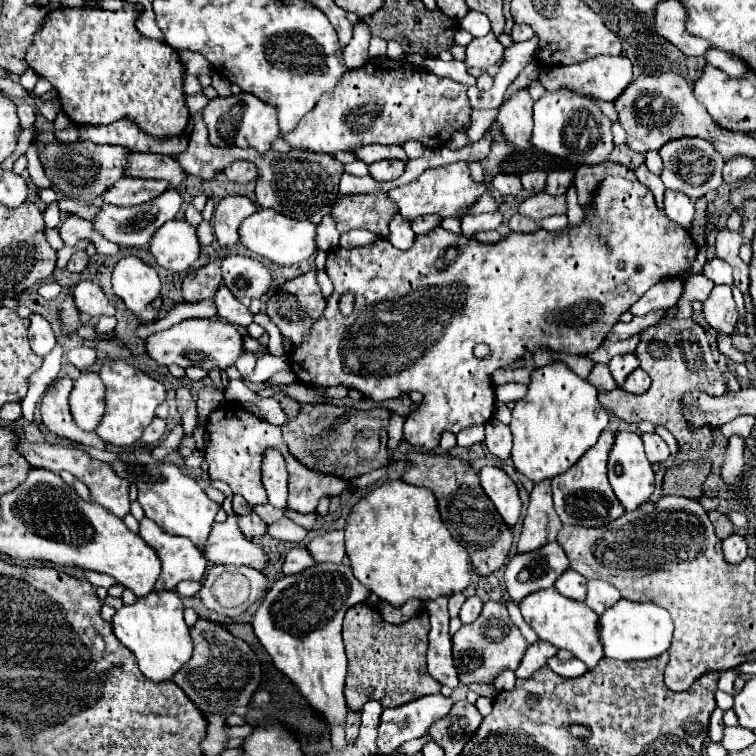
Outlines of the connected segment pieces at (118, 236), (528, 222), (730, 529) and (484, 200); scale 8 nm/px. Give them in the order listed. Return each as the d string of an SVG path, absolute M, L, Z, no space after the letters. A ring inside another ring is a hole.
M166 189L162 195L158 195L156 199L136 205L136 207L112 207L112 205L102 205L100 215L94 221L94 229L98 233L102 233L106 239L110 239L116 245L126 245L126 247L142 247L148 243L150 235L164 225L166 221L174 219L176 213L180 211L184 199L176 189Z
M514 215L510 221L508 221L508 227L516 233L532 233L538 229L538 223L530 217L524 217L524 215Z
M710 511L708 517L710 517L710 521L714 523L716 533L718 533L720 539L726 539L728 535L734 533L734 525L732 525L732 521L730 521L724 513L720 513L720 511Z
M486 191L478 201L468 210L468 214L481 214L486 212L495 212L500 209L500 203L492 197L490 191Z

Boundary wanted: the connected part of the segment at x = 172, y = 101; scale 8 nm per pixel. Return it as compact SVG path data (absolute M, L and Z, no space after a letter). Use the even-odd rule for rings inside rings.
M78 7L78 9L54 9L46 15L44 23L40 25L40 29L34 35L34 41L30 43L30 47L26 49L26 63L44 79L48 79L56 89L58 89L58 97L62 101L62 111L72 119L74 125L100 125L100 123L112 123L116 119L132 119L138 127L142 127L144 131L156 135L156 137L168 137L168 135L180 135L184 133L186 125L188 125L188 109L184 105L184 91L182 91L182 77L184 77L184 67L180 63L178 53L168 47L168 43L164 43L162 39L148 39L144 35L138 33L136 29L136 17L132 9L120 9L120 11L104 11L104 9L92 9L92 7Z

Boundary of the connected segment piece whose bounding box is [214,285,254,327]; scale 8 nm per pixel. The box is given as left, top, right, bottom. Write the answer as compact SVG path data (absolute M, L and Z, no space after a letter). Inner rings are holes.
M220 285L216 297L216 307L218 307L218 315L222 319L226 319L228 323L234 323L234 325L242 325L242 327L248 327L252 321L254 321L254 313L242 305L230 291L226 285Z

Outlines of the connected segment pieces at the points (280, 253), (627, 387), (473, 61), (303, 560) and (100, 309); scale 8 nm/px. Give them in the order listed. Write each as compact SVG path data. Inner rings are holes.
M258 209L252 213L248 219L242 221L240 225L240 243L250 249L256 255L262 255L278 265L294 265L304 259L308 259L314 251L314 223L308 221L298 221L298 219L288 219L286 215L280 215L274 209Z
M634 369L628 377L626 377L626 381L624 381L624 385L622 385L622 389L624 391L628 391L628 393L634 393L634 395L640 395L640 393L646 393L648 391L648 387L650 387L650 379L648 379L648 373L644 371L644 369Z
M490 31L484 37L474 37L468 43L466 49L466 63L470 67L478 67L478 69L488 69L490 65L494 65L500 57L504 55L504 45L498 41L498 37Z
M294 547L286 559L284 559L284 565L282 565L282 573L284 575L292 575L292 573L300 573L304 571L308 565L312 567L314 559L308 555L308 551L304 547Z
M80 281L74 291L72 291L76 309L84 315L90 317L100 317L100 315L114 315L116 309L108 303L106 295L102 293L100 285L94 281Z

